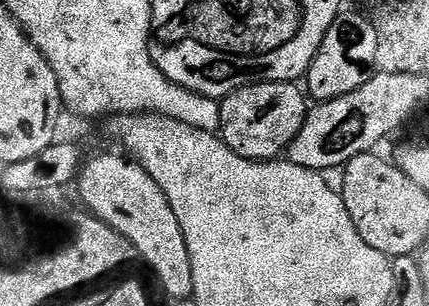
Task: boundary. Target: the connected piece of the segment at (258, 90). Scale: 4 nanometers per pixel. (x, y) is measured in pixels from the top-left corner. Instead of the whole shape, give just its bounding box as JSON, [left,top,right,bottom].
[219,82,307,162]

